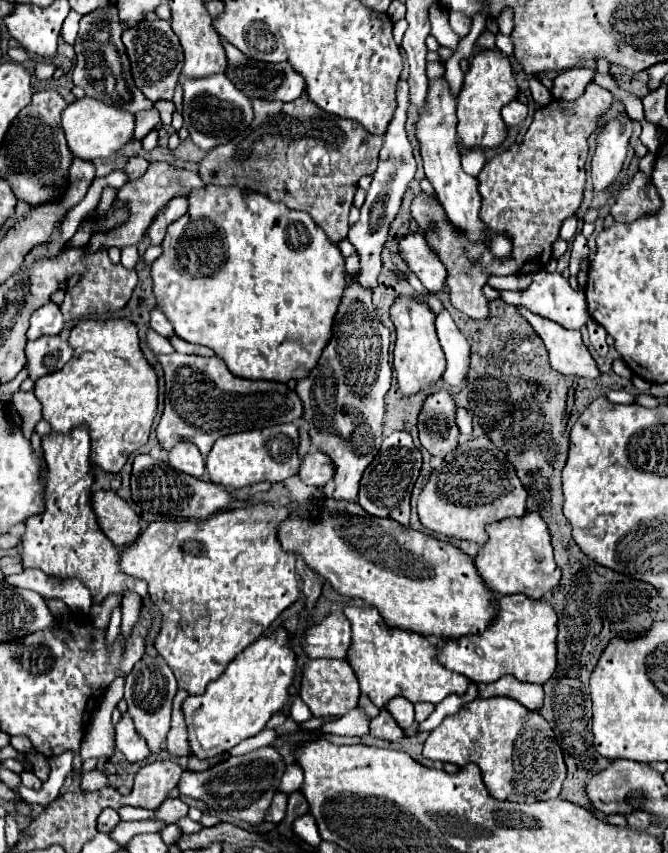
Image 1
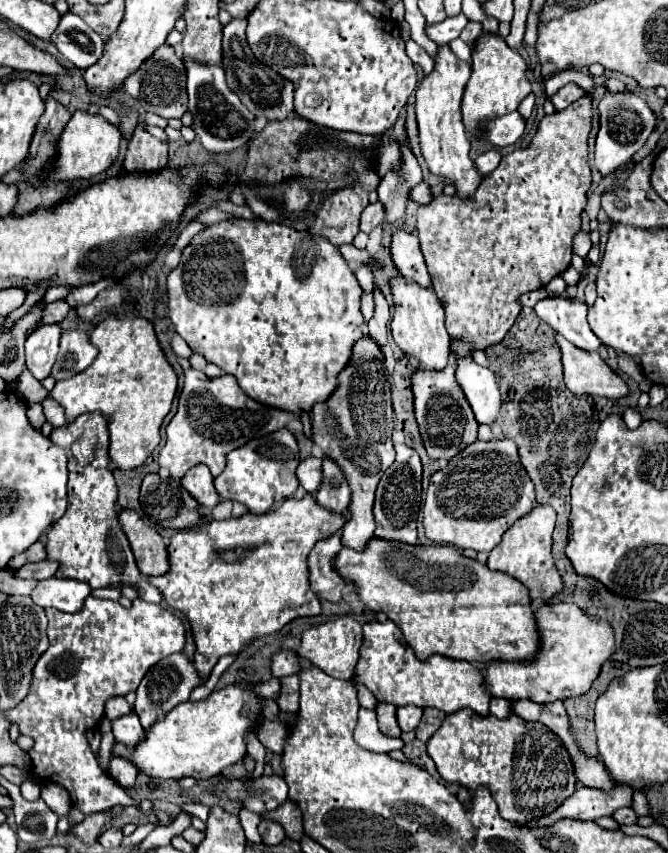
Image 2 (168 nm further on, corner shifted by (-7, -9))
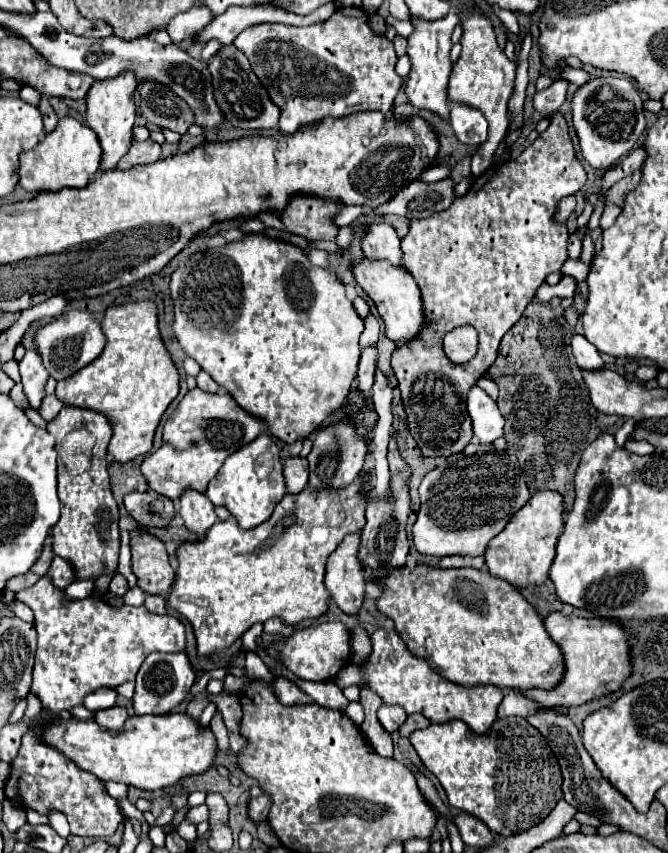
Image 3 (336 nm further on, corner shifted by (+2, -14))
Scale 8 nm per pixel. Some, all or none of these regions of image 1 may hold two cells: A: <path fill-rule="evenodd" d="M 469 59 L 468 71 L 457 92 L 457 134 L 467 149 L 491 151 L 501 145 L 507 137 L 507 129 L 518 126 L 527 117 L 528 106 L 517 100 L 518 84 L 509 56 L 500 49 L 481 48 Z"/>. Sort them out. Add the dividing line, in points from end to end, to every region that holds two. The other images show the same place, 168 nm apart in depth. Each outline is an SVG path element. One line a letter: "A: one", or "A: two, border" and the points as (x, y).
A: two, border (516, 100), (510, 100), (500, 111), (501, 120), (507, 128)

